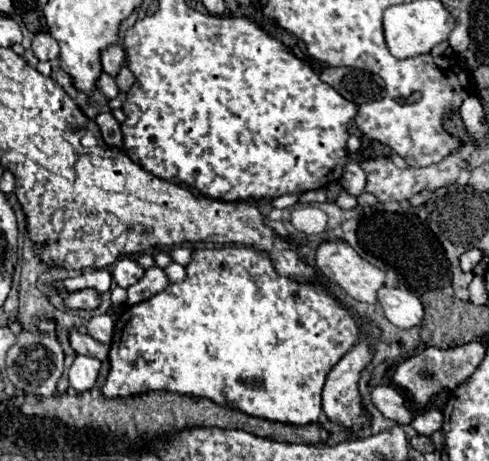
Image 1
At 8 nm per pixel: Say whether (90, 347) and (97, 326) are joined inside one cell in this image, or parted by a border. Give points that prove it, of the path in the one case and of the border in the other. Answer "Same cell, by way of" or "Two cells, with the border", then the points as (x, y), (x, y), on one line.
Two cells, with the border (87, 334), (90, 335), (90, 337), (96, 339), (96, 341), (111, 344)

